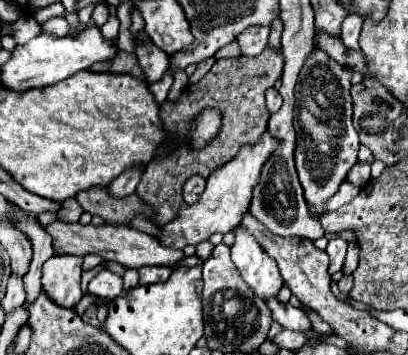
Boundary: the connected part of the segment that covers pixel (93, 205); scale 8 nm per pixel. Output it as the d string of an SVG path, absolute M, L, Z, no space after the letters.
M93 186L89 190L83 190L75 196L75 200L83 206L85 212L93 216L101 216L107 224L125 224L131 222L131 218L137 212L143 212L147 218L153 216L153 210L143 206L143 202L137 198L137 194L125 196L125 198L113 198L109 192L109 186Z

